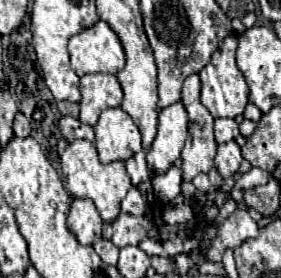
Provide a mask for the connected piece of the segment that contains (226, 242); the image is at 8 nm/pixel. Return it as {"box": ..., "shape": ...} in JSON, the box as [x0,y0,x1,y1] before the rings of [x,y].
{"box":[205,211,259,261],"shape":[[[233,211],[229,215],[227,221],[223,221],[223,225],[217,227],[219,233],[217,233],[217,239],[213,241],[213,245],[209,249],[205,249],[205,257],[209,261],[221,261],[223,257],[223,251],[227,247],[235,249],[237,245],[241,245],[243,241],[247,239],[255,239],[259,235],[259,227],[257,223],[249,217],[247,211]]]}

